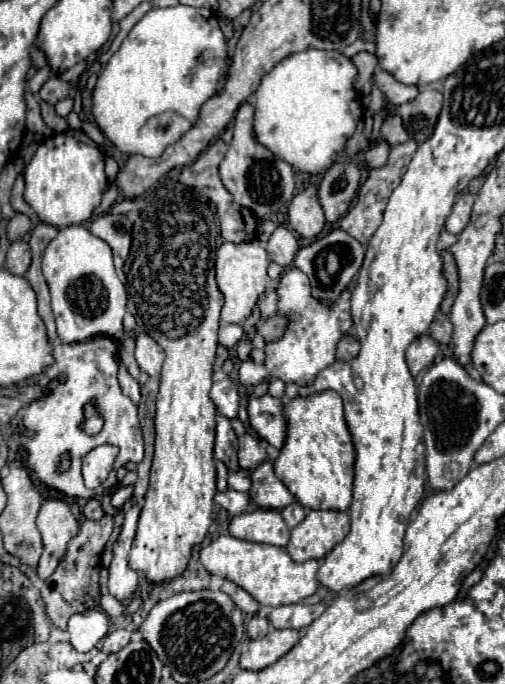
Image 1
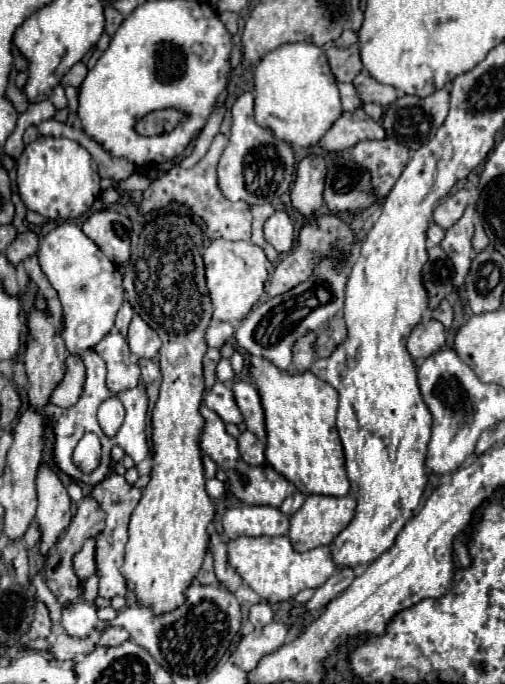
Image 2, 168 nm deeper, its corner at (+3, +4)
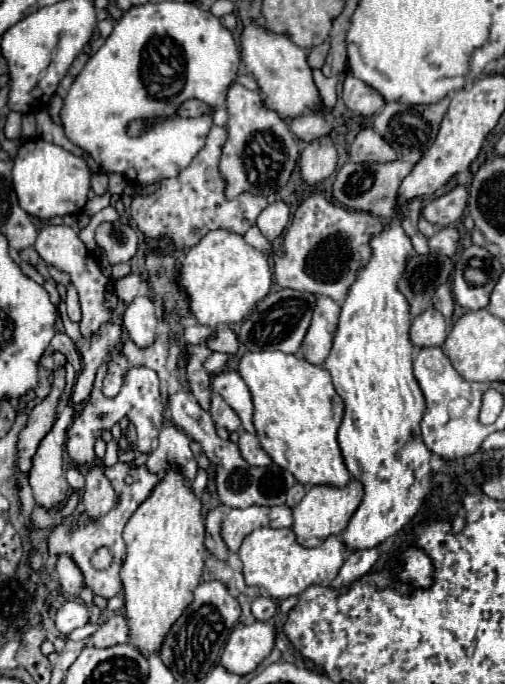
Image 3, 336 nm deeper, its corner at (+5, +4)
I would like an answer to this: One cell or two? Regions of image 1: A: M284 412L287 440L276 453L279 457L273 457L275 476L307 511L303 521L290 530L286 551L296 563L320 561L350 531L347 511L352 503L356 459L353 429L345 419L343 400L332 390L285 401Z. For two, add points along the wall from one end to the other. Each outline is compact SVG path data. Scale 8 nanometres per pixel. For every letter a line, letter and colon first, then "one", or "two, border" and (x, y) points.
A: two, border (307, 511), (309, 509), (332, 509), (346, 512)

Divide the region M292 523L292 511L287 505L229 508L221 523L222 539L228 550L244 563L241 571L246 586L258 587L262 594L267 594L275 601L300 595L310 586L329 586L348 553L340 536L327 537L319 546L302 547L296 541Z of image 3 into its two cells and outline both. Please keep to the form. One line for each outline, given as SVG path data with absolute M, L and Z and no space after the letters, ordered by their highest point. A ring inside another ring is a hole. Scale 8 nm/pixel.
M287 505L229 508L221 523L221 535L232 556L236 556L242 540L252 531L261 527L291 528L292 523L292 511Z
M261 527L242 540L235 557L240 557L240 561L244 563L241 571L246 586L258 587L262 594L267 594L272 600L281 601L300 595L310 586L329 586L342 568L347 553L347 547L340 536L327 537L319 546L306 548L296 541L292 528Z

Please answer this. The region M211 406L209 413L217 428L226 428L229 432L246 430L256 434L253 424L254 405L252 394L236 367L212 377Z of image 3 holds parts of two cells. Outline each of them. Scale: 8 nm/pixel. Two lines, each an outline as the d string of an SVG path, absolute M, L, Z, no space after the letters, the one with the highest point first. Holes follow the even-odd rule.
M230 366L226 371L212 377L211 386L224 398L224 401L234 409L240 418L242 430L247 433L256 434L253 424L254 405L252 394L236 367Z
M213 392L209 413L217 428L226 428L229 432L242 430L240 418L237 413L224 401L220 394Z

